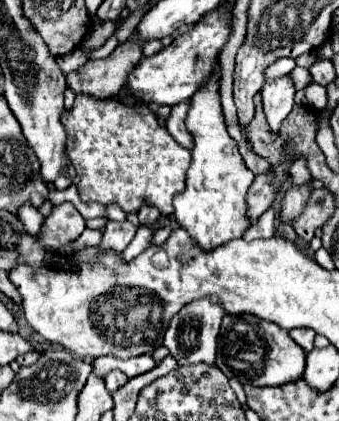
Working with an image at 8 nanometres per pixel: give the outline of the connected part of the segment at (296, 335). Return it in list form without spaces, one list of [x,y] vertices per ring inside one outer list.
[[[291,329],[289,335],[291,335],[291,339],[297,345],[301,345],[305,349],[305,353],[313,351],[313,337],[315,337],[315,333],[311,329]]]

